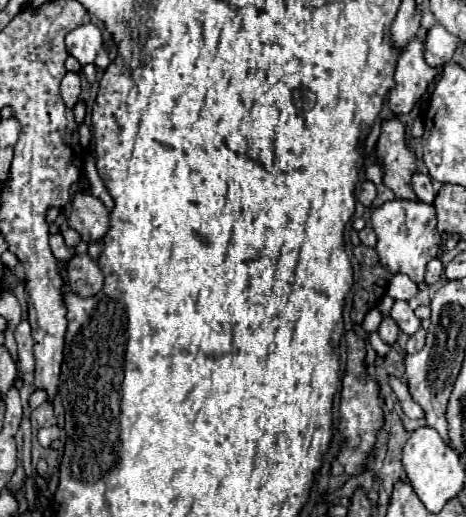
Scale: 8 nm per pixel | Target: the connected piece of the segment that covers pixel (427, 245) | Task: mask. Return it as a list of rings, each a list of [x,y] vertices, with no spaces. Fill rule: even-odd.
[[[393,199],[393,201],[387,201],[381,207],[373,209],[371,223],[373,223],[373,231],[377,235],[375,249],[379,253],[381,265],[385,269],[389,269],[391,273],[405,273],[415,283],[421,283],[427,261],[437,257],[439,245],[441,245],[441,233],[437,231],[435,207],[427,205],[423,201]]]

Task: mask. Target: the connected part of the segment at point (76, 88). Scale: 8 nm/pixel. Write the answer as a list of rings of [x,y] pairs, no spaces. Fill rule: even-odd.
[[[67,73],[61,81],[61,97],[67,107],[73,109],[73,105],[79,101],[81,93],[81,75],[79,73]]]

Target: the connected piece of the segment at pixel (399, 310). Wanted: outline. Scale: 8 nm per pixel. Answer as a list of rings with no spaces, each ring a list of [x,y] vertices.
[[[395,301],[393,307],[391,307],[389,317],[391,317],[391,319],[399,325],[399,329],[405,331],[407,335],[413,335],[413,333],[419,329],[419,325],[421,325],[421,321],[415,317],[415,313],[413,313],[413,309],[407,305],[407,301]]]

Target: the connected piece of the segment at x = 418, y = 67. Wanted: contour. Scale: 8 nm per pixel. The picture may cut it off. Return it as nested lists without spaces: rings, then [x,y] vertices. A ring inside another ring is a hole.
[[[413,37],[403,49],[397,69],[395,69],[395,89],[391,89],[387,105],[395,115],[409,113],[417,99],[421,99],[435,77],[441,73],[441,67],[431,67],[423,59],[425,43],[419,37]]]

